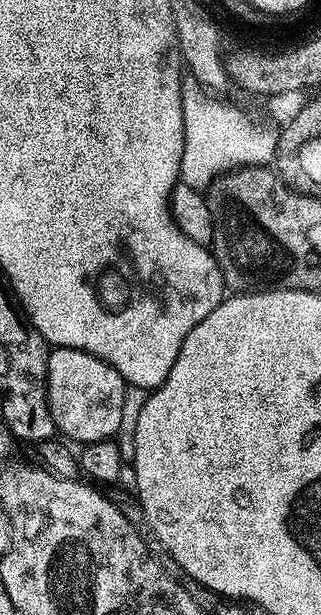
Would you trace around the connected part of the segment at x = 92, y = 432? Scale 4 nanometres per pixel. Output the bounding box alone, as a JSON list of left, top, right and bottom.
[46,347,126,443]

